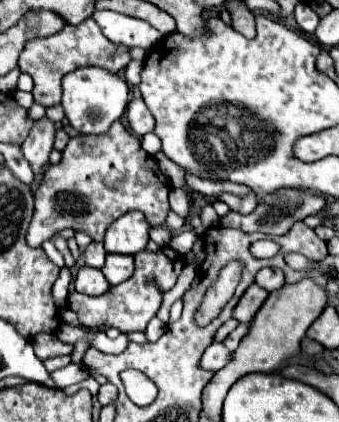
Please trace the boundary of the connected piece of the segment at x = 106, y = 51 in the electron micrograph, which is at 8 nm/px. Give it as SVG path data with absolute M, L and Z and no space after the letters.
M86 19L80 25L64 25L64 29L58 31L56 35L38 37L38 39L28 41L20 55L18 65L24 67L24 71L28 75L32 75L32 79L34 79L34 89L32 89L34 101L44 107L52 107L52 105L60 103L60 95L62 95L60 81L66 73L72 73L82 65L84 67L102 67L110 73L120 73L128 65L128 61L130 61L128 47L118 47L118 45L110 43L102 35L100 27L92 19Z

